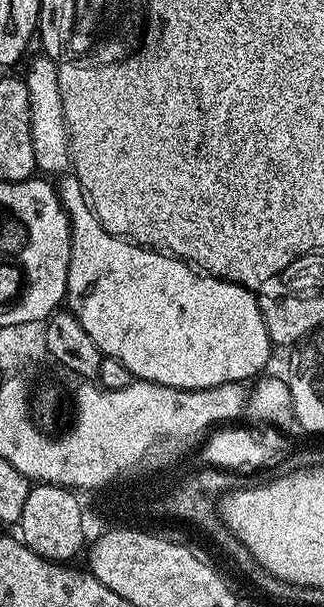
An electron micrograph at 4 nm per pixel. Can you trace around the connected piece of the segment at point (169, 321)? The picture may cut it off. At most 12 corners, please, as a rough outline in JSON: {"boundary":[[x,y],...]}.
{"boundary":[[78,178],[65,304],[104,356],[174,388],[247,382],[252,289],[114,236]]}

